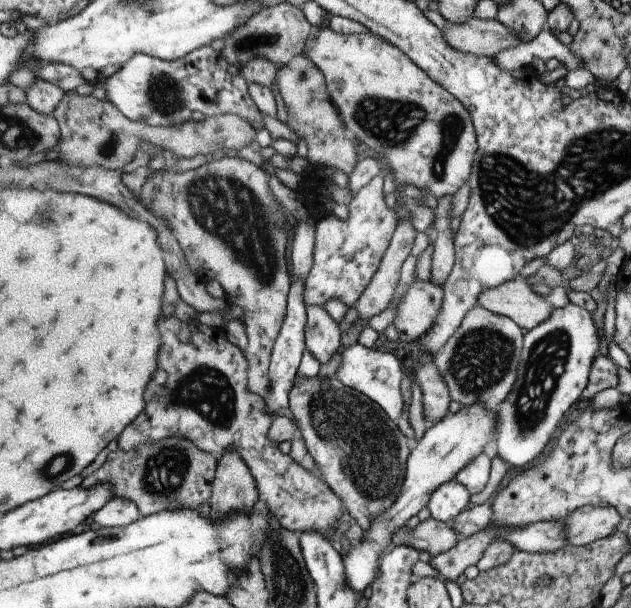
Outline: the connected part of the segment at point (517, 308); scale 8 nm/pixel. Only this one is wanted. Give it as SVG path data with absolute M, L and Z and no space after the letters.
M524 280L504 282L498 288L484 290L480 292L476 304L488 312L510 318L524 330L544 324L544 320L548 320L554 312L554 308Z

